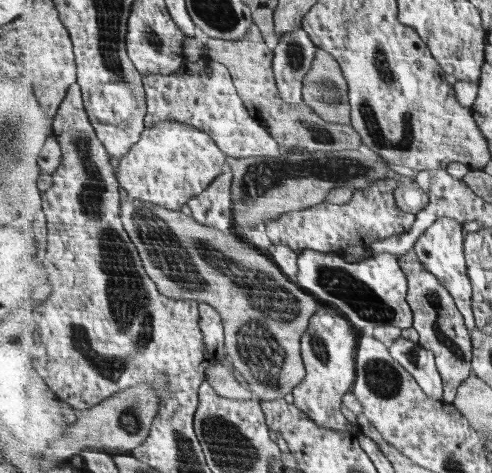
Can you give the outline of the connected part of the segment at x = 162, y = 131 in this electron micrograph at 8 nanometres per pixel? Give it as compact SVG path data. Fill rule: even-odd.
M167 120L146 128L138 143L120 159L116 176L129 196L179 211L222 175L228 167L225 155L210 134L194 125Z

